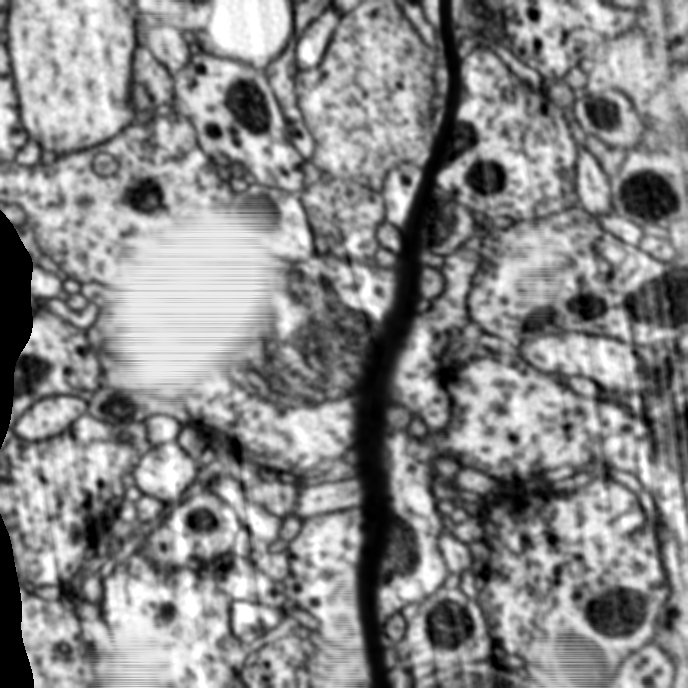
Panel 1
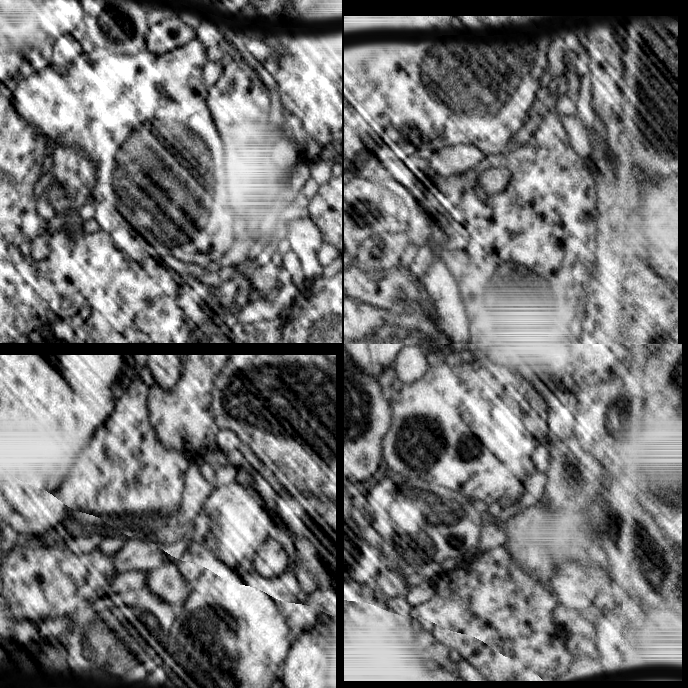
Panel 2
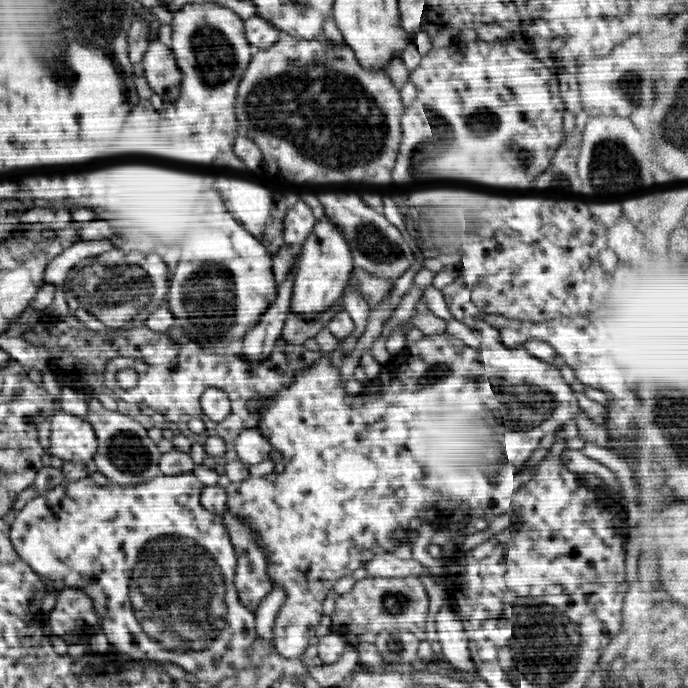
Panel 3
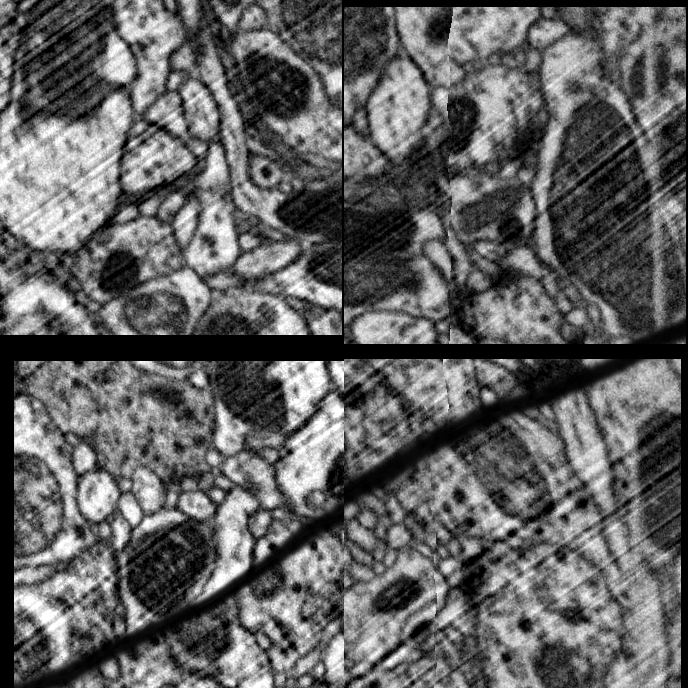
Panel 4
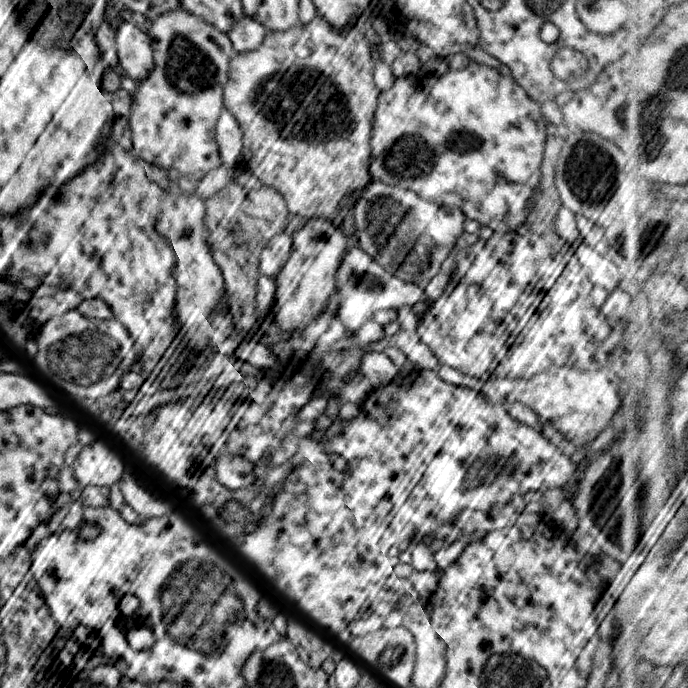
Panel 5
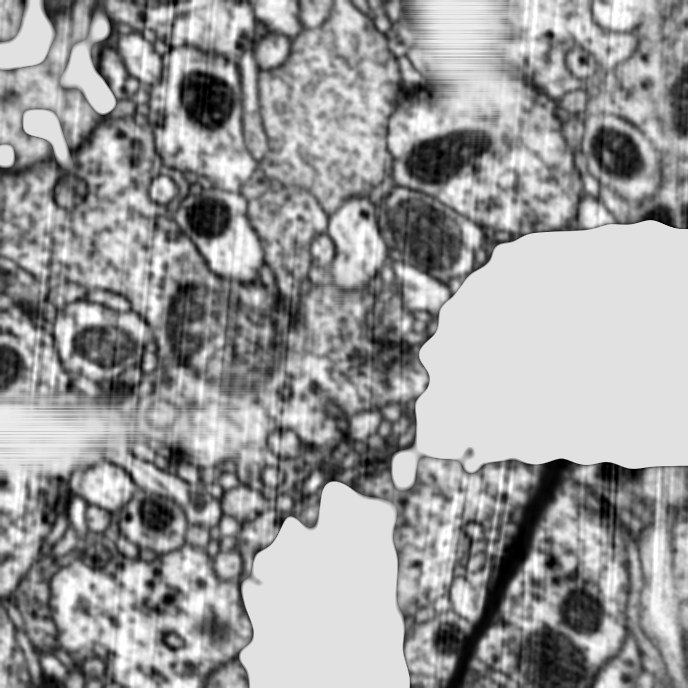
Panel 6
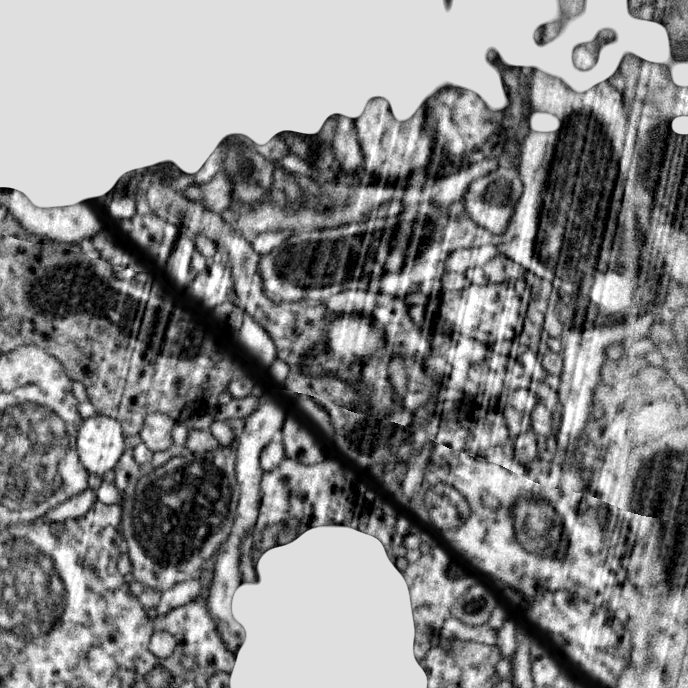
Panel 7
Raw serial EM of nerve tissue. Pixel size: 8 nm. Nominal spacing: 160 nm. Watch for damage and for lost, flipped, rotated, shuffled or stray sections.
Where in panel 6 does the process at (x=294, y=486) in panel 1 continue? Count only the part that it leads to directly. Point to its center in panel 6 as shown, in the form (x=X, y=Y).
(x=245, y=504)

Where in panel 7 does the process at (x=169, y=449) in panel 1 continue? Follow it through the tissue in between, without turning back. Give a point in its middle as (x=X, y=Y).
(x=101, y=445)

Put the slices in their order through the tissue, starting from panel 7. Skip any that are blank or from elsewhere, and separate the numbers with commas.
7, 4, 2, 3, 5, 6, 1

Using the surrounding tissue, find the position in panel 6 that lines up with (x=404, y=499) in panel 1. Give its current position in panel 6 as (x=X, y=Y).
(x=422, y=520)

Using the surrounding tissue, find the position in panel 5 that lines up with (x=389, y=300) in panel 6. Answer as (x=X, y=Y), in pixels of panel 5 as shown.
(x=342, y=296)

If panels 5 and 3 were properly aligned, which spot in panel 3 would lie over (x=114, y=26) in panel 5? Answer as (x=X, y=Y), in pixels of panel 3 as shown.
(x=131, y=30)

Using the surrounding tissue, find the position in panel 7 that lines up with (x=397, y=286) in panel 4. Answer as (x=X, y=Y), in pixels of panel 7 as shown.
(x=364, y=257)

